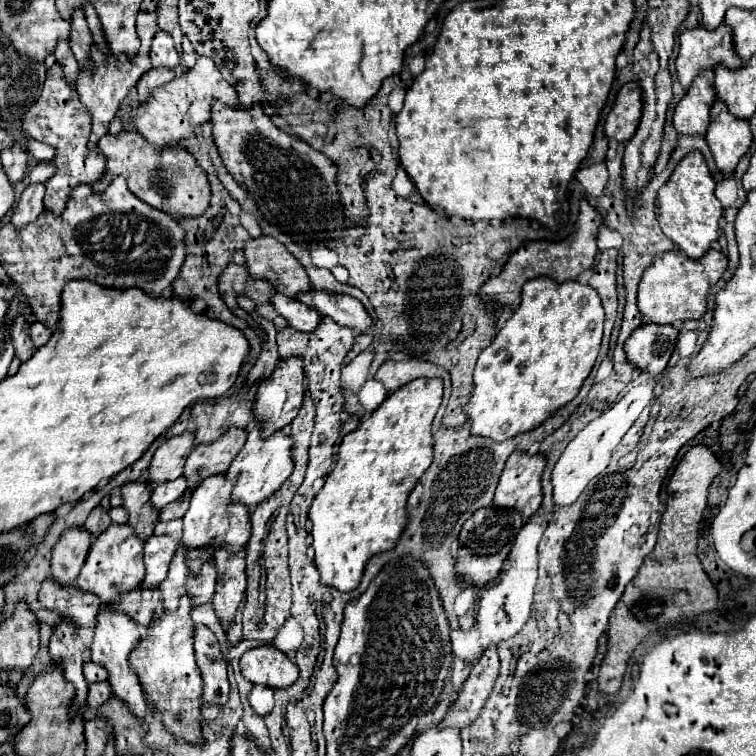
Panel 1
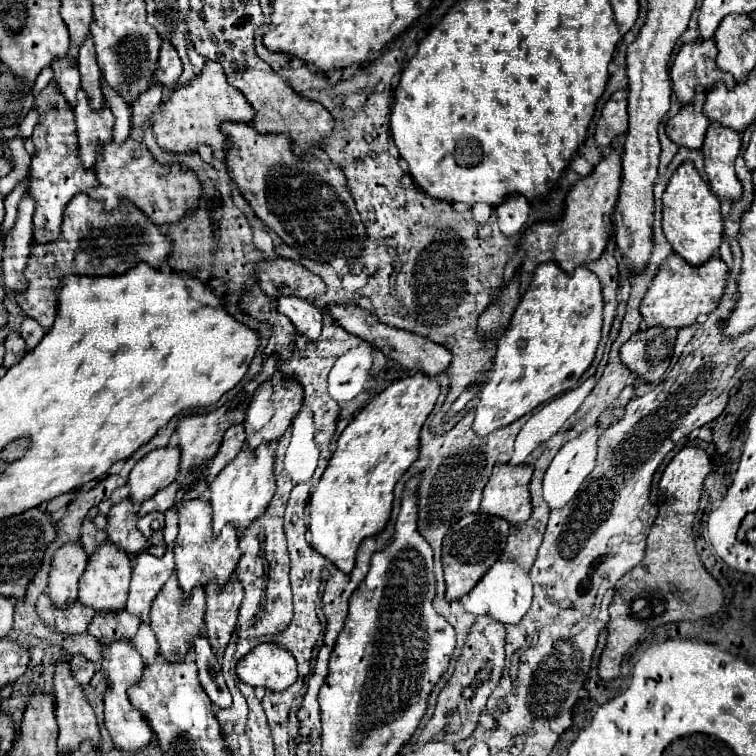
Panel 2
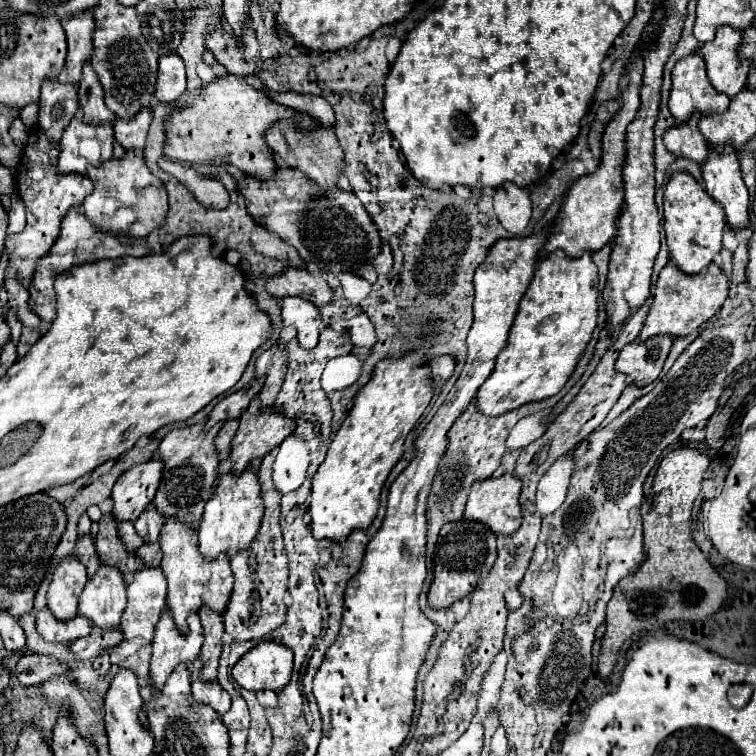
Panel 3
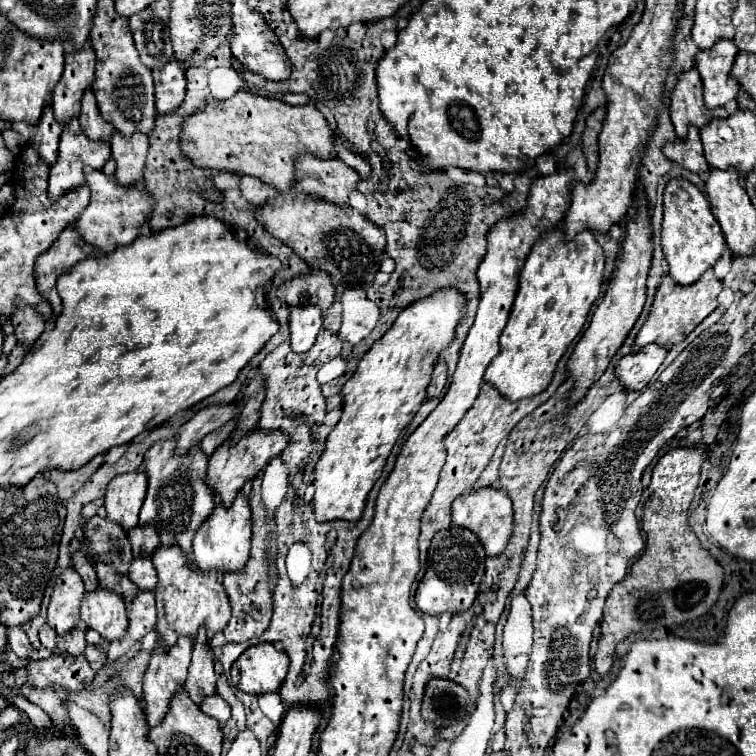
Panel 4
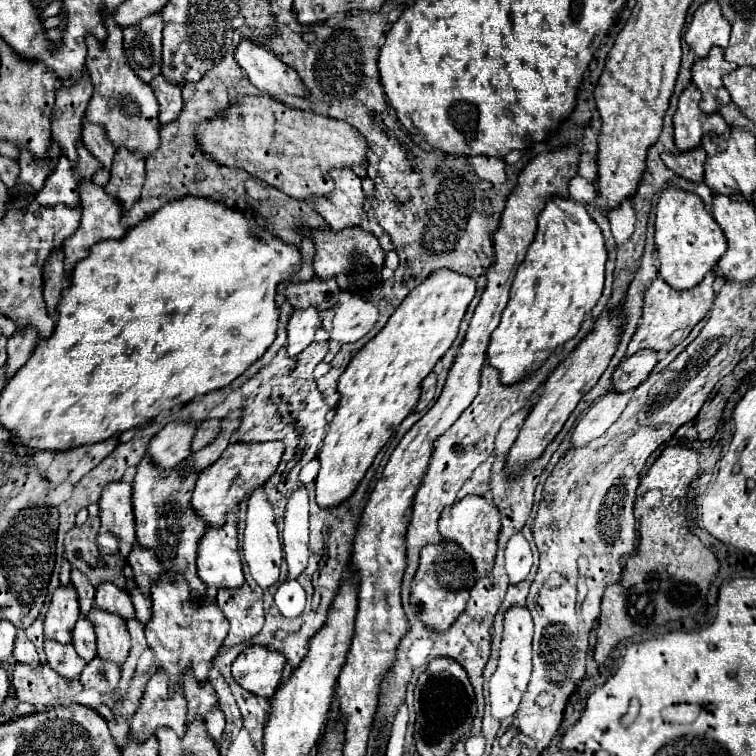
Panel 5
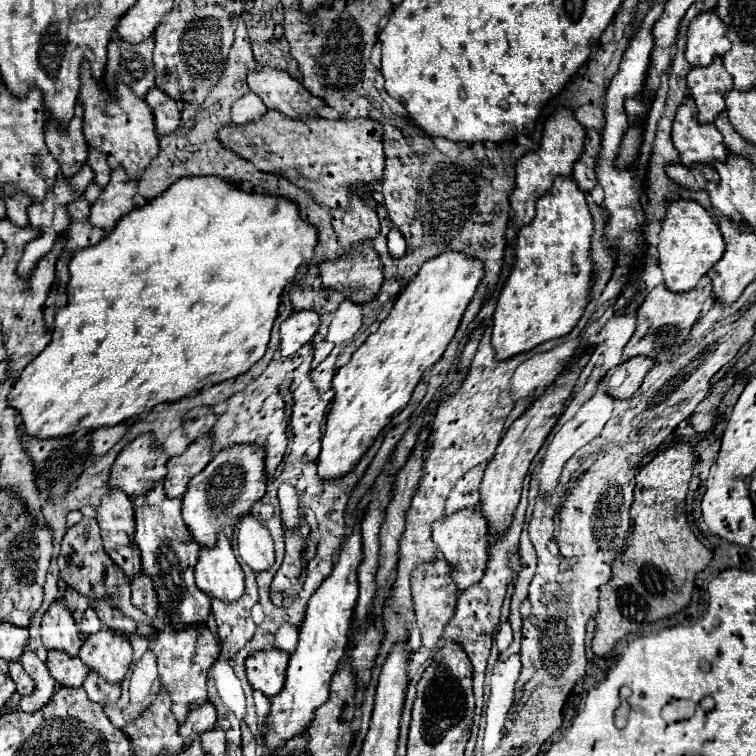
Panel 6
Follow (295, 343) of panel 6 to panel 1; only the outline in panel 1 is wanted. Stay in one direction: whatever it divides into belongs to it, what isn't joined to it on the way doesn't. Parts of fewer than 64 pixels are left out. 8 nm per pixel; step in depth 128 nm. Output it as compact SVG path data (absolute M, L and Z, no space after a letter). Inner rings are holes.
M274 294L270 298L270 302L276 308L276 312L286 318L288 326L292 326L300 332L312 332L320 322L320 314L296 298L288 298L284 294Z

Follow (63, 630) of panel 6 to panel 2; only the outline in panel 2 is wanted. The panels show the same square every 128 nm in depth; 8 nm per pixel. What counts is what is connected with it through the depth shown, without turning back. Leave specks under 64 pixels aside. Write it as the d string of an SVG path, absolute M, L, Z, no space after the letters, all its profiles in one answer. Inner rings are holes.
M68 542L52 556L48 594L56 606L68 606L78 596L78 580L84 574L88 554L80 542Z

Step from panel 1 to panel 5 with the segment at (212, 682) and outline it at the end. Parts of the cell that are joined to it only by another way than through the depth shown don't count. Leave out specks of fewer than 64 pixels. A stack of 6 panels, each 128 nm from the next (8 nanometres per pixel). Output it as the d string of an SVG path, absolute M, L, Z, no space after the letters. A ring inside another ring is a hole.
M214 708L214 710L210 710L210 712L204 716L204 720L206 720L206 724L208 724L208 732L210 732L212 740L216 740L216 744L218 744L220 738L222 738L224 722L226 722L224 712L222 712L220 708Z

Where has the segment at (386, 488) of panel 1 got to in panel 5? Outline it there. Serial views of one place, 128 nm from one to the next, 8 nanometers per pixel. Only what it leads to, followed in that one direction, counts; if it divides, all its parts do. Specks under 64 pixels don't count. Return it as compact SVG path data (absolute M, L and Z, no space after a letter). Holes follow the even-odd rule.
M448 270L434 272L432 276L428 276L424 284L414 288L404 298L404 302L396 308L396 312L390 316L386 326L352 358L352 362L348 364L348 368L338 380L340 402L336 406L336 416L330 422L328 434L318 454L320 474L316 478L316 504L320 504L320 508L340 506L356 492L366 470L372 466L376 454L384 448L384 444L390 440L390 436L402 424L402 420L414 410L420 396L422 380L432 372L434 364L444 356L444 352L456 340L460 320L464 318L466 308L474 298L474 294L476 294L476 282L470 276L460 276L458 272L448 272Z

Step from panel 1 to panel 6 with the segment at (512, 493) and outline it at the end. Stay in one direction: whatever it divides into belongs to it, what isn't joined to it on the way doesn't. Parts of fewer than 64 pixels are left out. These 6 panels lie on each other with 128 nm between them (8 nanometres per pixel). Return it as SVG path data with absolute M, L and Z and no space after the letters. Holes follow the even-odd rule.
M464 508L450 516L444 516L436 524L432 524L432 538L440 554L448 560L448 564L454 566L452 578L456 580L456 586L460 590L466 590L482 580L488 562L488 520L484 518L482 510Z

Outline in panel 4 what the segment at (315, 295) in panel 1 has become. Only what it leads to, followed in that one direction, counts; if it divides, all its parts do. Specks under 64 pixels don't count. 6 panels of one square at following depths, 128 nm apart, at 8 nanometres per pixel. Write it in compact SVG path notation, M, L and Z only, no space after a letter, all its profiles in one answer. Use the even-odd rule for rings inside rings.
M438 360L436 366L434 366L434 374L432 374L432 382L428 386L428 398L436 398L442 394L444 390L444 384L446 384L446 378L448 378L448 366Z

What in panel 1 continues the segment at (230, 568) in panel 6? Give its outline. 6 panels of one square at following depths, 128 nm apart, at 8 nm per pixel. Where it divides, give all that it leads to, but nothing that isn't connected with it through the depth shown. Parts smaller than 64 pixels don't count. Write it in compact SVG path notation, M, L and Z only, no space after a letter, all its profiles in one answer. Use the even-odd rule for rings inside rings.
M256 424L248 432L246 446L240 450L240 454L232 462L230 470L226 472L228 478L236 478L238 480L236 486L234 486L232 498L236 502L244 502L248 508L256 508L256 504L264 502L268 496L272 496L272 492L276 492L288 480L288 476L292 474L292 468L294 468L292 436L286 434L284 430L278 430L276 434L264 438L262 436L262 426Z

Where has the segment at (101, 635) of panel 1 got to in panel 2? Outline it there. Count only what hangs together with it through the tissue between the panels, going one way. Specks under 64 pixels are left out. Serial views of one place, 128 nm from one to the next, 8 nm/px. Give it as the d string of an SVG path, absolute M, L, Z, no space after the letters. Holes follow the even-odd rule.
M128 638L102 644L102 658L104 658L102 668L104 668L106 680L108 680L108 690L104 694L106 728L108 728L114 744L116 744L116 748L120 748L124 752L138 752L140 748L146 748L146 744L150 744L150 740L154 736L152 728L148 726L148 722L144 720L140 710L134 708L132 702L128 700L128 688L132 684L136 684L138 678L142 676L144 660L142 660L140 652L134 648L134 644Z

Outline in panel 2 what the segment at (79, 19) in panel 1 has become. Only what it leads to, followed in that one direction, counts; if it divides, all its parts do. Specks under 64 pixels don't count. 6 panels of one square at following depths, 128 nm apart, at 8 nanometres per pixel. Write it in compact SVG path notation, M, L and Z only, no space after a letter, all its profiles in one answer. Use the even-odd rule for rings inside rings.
M88 36L84 40L84 44L80 46L78 70L80 70L80 76L82 76L82 88L86 90L92 108L104 106L104 94L102 94L102 88L100 88L100 68L98 68L98 62L96 62L92 36Z

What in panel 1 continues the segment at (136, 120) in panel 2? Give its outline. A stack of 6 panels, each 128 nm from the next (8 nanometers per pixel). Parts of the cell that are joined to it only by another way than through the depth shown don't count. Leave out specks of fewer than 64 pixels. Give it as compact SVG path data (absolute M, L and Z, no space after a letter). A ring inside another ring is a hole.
M152 68L152 70L148 70L148 72L140 78L140 82L136 84L140 102L144 102L144 100L150 96L152 90L164 86L166 82L170 82L170 80L174 80L174 78L176 78L174 68Z

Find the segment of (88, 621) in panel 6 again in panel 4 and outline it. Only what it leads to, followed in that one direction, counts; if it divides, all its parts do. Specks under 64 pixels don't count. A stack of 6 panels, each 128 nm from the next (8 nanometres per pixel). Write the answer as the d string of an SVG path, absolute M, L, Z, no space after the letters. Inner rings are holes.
M88 630L88 632L86 632L86 640L88 640L88 644L86 644L88 662L90 662L92 668L98 672L98 670L104 666L104 662L106 662L110 642L104 640L102 636L98 636L94 630Z

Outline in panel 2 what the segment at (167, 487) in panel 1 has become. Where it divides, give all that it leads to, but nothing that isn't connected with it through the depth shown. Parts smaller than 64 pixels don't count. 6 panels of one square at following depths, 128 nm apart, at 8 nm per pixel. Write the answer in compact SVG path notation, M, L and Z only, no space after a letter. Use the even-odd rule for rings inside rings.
M172 482L168 488L160 490L156 496L154 496L154 502L156 502L156 510L160 512L166 512L172 504L174 504L174 498L176 498L176 492L178 492L180 484L178 482Z

